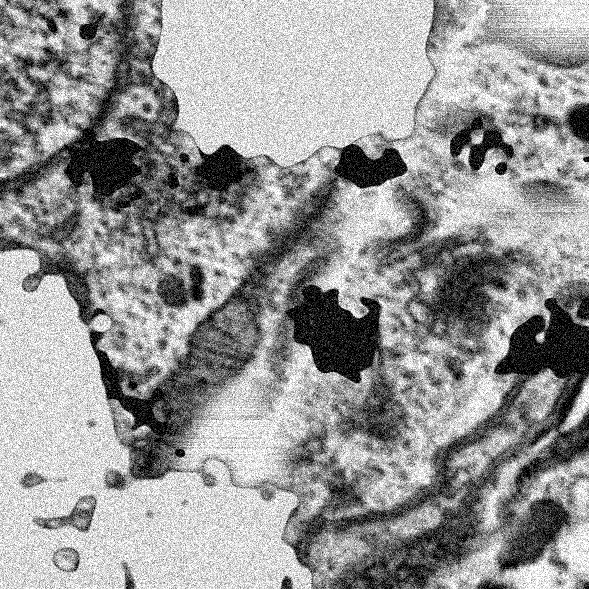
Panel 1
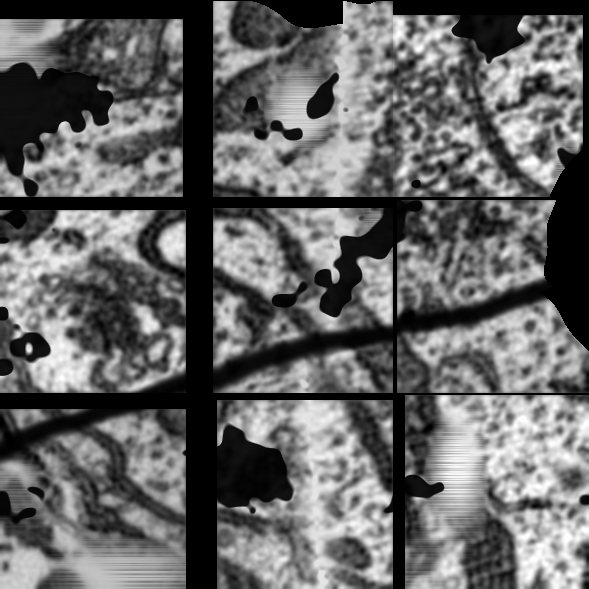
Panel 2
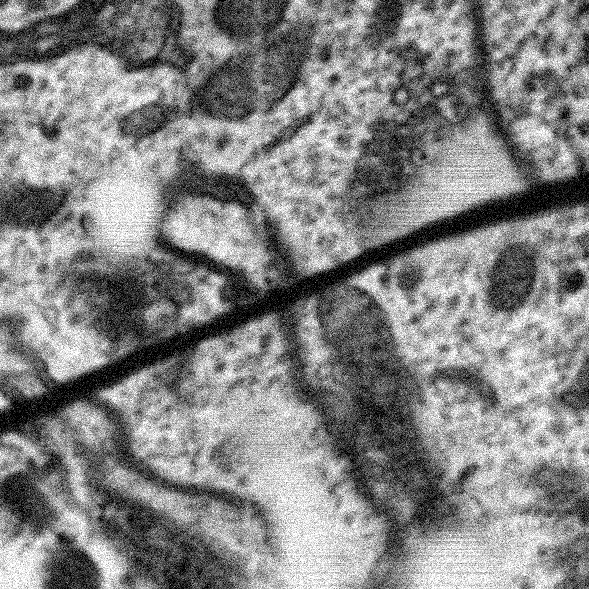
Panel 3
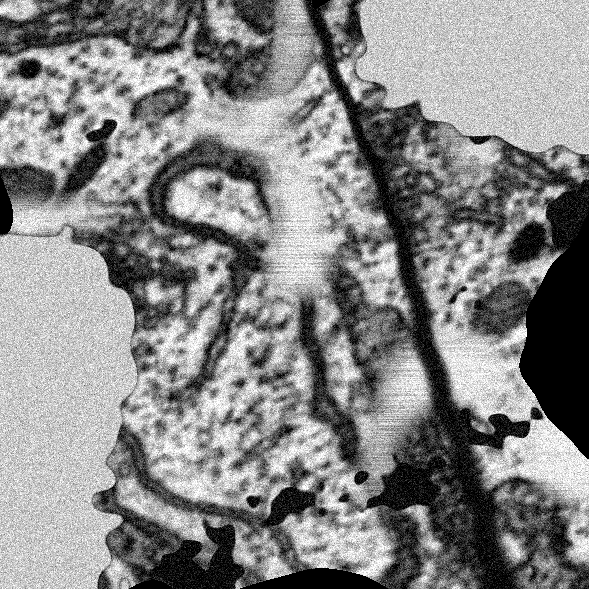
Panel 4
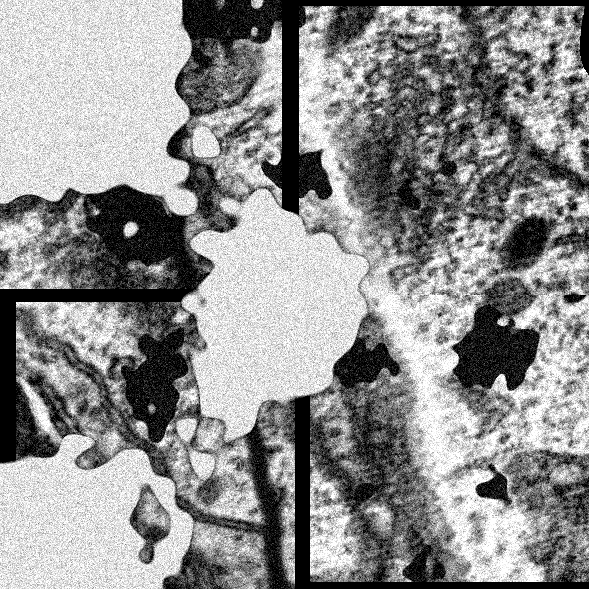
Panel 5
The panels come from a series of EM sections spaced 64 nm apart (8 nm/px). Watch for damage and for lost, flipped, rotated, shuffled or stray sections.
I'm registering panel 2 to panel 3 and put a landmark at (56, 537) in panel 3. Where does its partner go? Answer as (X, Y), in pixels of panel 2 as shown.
(41, 552)

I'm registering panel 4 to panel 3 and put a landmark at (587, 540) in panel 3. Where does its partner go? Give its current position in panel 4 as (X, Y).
(554, 559)

